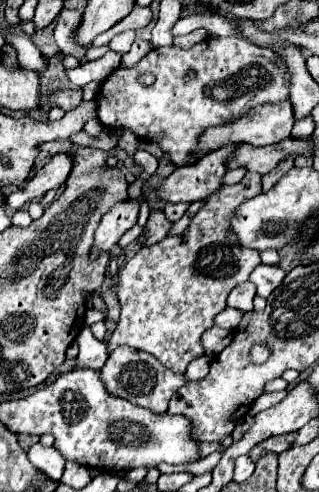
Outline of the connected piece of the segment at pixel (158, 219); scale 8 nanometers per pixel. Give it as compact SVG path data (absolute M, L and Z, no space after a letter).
M152 211L148 225L146 225L146 239L144 245L152 245L162 241L168 235L168 229L172 227L172 223L162 215L162 211Z

